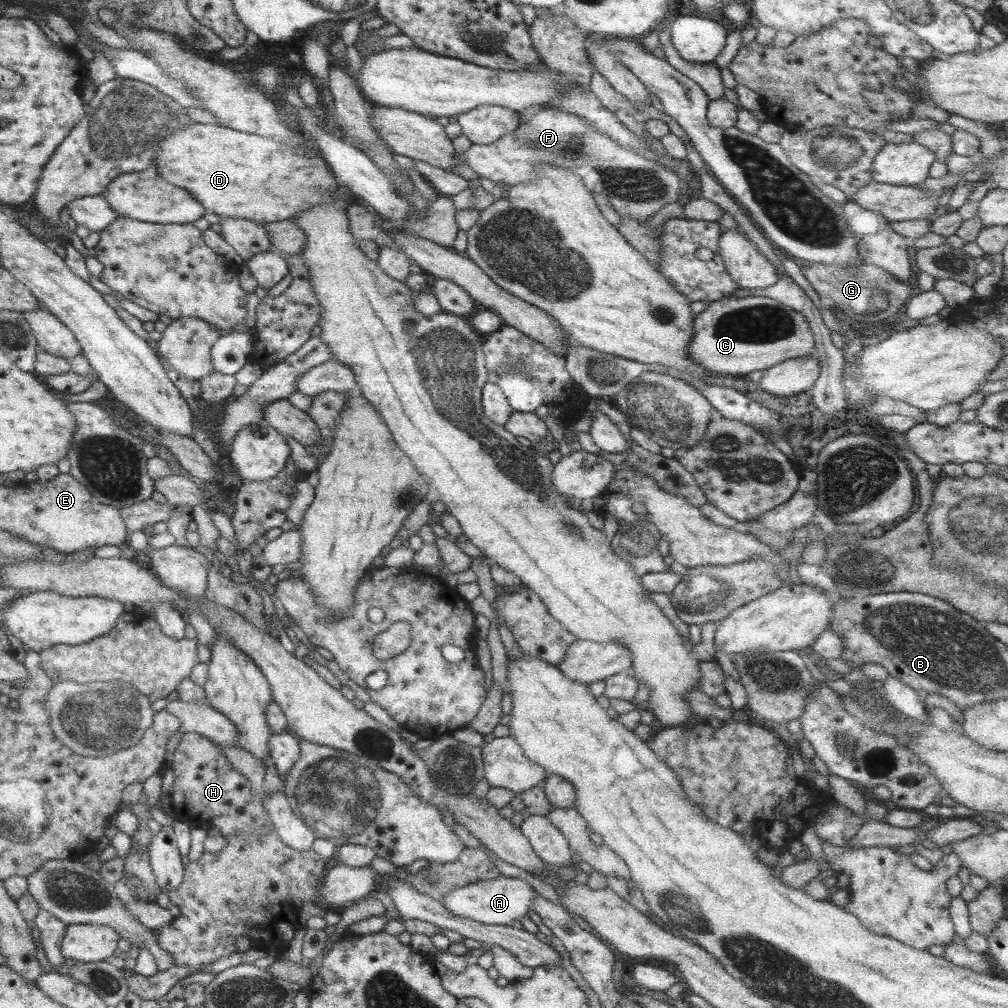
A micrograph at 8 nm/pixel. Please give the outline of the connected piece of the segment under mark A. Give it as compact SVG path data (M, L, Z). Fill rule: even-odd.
M502 875L495 879L476 881L466 886L459 886L445 894L441 902L454 916L464 917L485 925L511 926L514 920L528 916L537 898L534 887L519 878Z

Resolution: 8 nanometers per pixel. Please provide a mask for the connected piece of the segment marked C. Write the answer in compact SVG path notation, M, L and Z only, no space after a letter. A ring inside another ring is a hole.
M728 296L712 301L704 311L695 315L693 325L694 336L687 351L695 363L705 366L710 372L748 374L754 370L764 371L783 360L808 356L815 352L815 340L804 315L764 296Z

